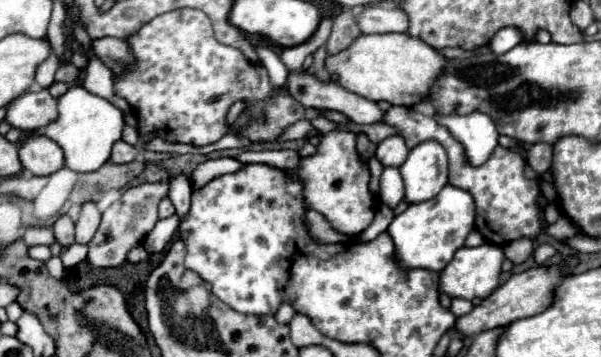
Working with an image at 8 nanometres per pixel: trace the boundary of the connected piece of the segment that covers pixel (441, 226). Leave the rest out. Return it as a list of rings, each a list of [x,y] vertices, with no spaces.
[[[447,184],[433,200],[421,202],[421,204],[409,204],[409,208],[395,216],[393,222],[387,228],[387,234],[395,242],[395,258],[401,268],[413,270],[413,268],[425,268],[433,272],[441,272],[445,264],[453,258],[455,250],[459,250],[467,238],[467,234],[473,230],[475,224],[475,208],[473,198],[469,192],[461,188],[453,188]]]

